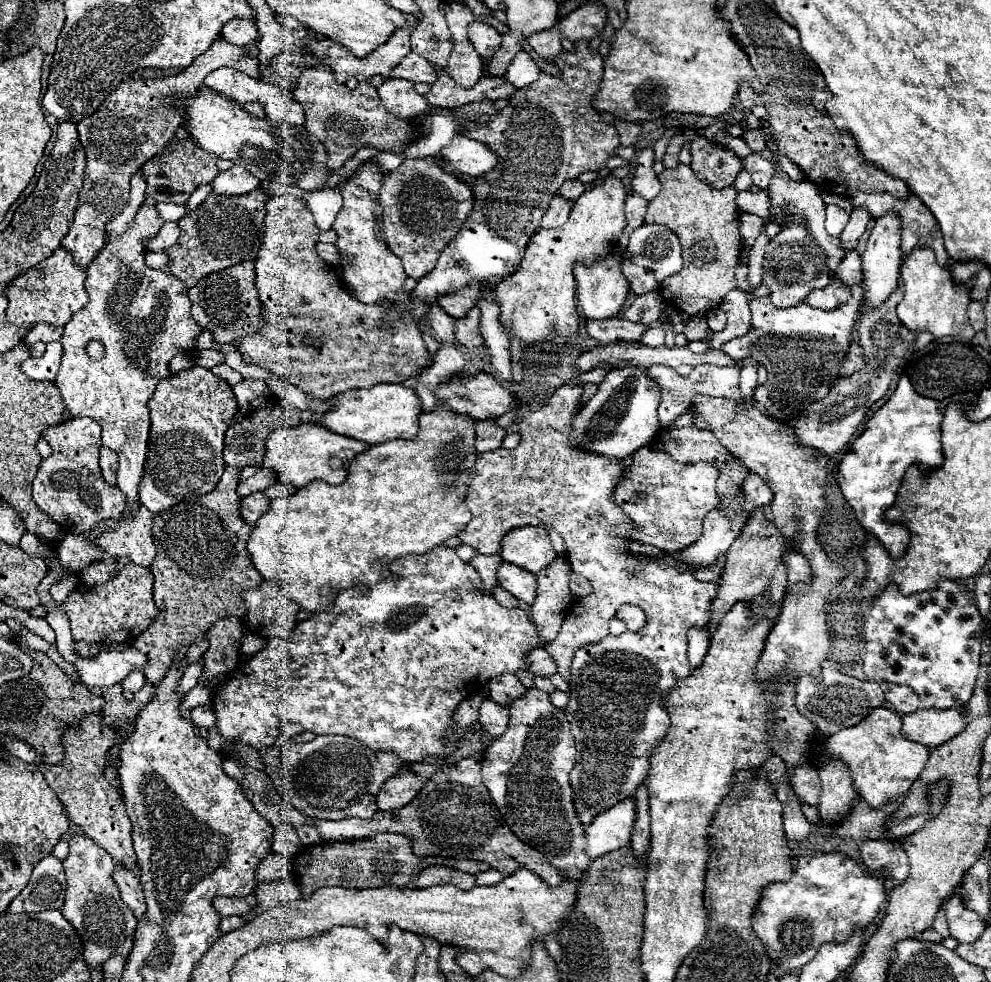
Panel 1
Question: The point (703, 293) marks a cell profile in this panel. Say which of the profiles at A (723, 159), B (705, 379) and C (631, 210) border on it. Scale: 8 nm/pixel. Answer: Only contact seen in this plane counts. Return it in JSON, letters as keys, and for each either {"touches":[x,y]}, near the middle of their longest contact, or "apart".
{"A":{"touches":[704,182]},"B":"apart","C":{"touches":[646,211]}}

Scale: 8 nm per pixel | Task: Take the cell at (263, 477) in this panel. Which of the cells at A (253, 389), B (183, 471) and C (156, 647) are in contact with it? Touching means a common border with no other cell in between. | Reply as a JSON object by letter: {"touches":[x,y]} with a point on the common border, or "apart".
{"A":"apart","B":"apart","C":{"touches":[237,491]}}

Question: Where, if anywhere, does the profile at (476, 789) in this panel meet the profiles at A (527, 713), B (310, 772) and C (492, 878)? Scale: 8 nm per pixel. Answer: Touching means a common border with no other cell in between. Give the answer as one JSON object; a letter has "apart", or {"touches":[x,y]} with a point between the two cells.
{"A":{"touches":[504,818]},"B":{"touches":[347,817]},"C":{"touches":[498,871]}}

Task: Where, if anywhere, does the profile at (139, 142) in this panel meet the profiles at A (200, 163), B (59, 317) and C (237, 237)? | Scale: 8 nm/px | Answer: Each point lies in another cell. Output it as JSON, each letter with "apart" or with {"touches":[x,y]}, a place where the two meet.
{"A":{"touches":[150,158]},"B":{"touches":[72,257]},"C":"apart"}

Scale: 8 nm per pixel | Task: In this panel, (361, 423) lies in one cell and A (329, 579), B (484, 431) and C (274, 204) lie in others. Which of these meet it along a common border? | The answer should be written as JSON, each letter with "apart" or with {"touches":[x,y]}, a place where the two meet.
{"A":{"touches":[402,438]},"B":"apart","C":{"touches":[369,387]}}

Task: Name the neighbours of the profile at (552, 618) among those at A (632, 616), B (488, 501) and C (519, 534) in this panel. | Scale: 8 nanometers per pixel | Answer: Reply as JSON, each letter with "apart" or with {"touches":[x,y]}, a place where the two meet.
{"A":"apart","B":{"touches":[562,622]},"C":{"touches":[546,566]}}

